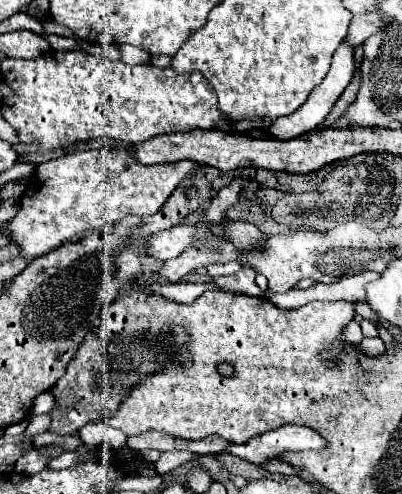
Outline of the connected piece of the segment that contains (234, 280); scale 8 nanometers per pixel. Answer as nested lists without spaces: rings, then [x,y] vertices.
[[[241,267],[241,271],[235,275],[217,277],[215,285],[221,291],[235,291],[235,293],[259,297],[259,295],[263,295],[263,291],[253,281],[247,281],[253,277],[255,277],[255,271],[251,267]]]

